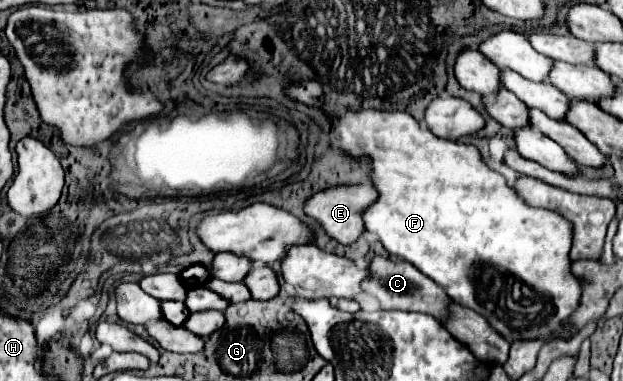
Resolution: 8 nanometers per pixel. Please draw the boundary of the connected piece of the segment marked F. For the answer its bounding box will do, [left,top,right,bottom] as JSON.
[329,109,581,339]

